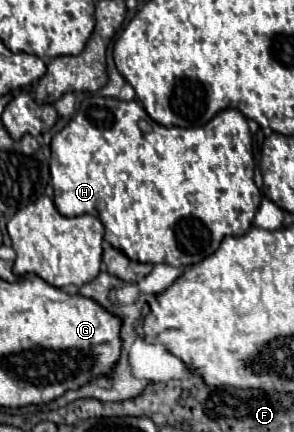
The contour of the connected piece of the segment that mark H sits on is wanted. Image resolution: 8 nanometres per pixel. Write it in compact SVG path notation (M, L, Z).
M88 96L82 100L80 110L74 114L74 118L66 124L62 132L58 132L52 138L52 158L50 158L50 174L52 174L52 186L54 186L54 204L62 216L82 216L92 214L100 218L104 224L104 240L112 244L116 250L124 252L130 260L136 262L150 262L150 264L170 264L170 266L190 266L206 256L214 254L226 236L242 236L252 228L254 214L260 206L262 194L258 186L254 184L254 158L252 158L252 136L248 130L248 120L238 110L222 110L218 112L206 126L200 128L166 128L154 122L140 102L122 102L118 98L104 98L104 96Z

